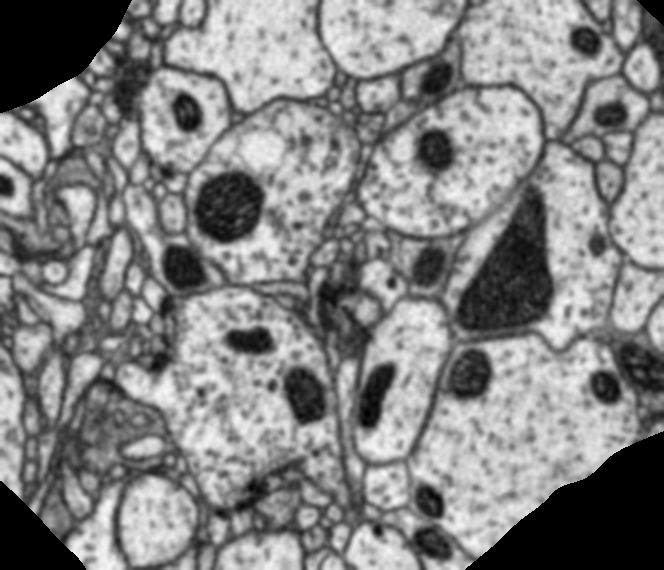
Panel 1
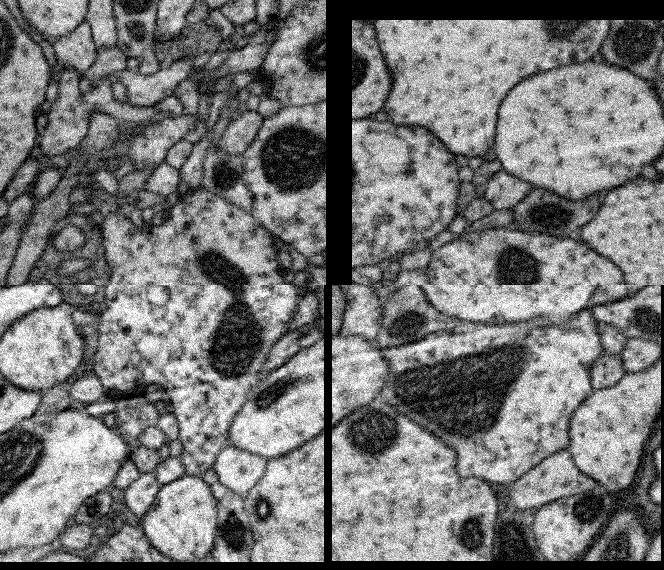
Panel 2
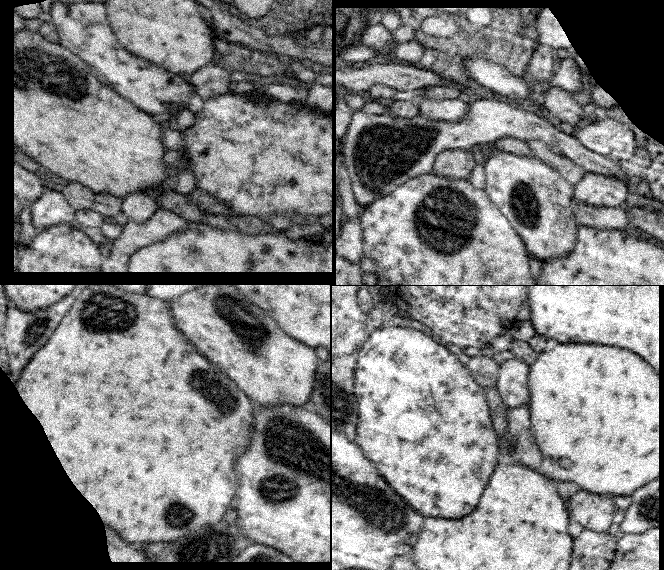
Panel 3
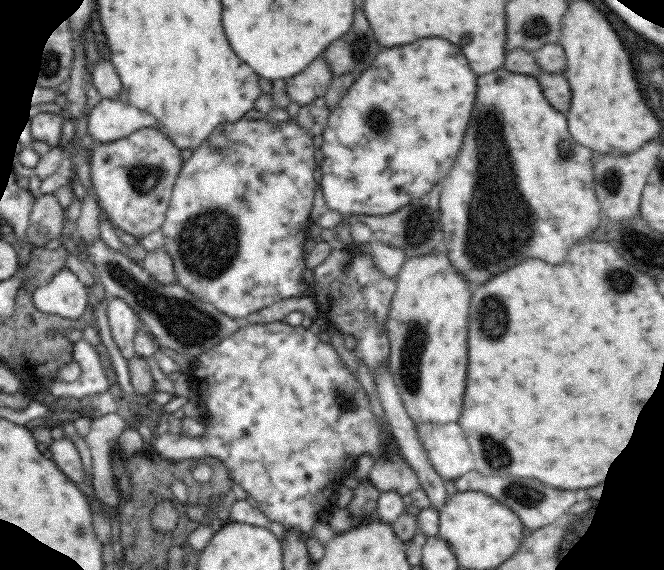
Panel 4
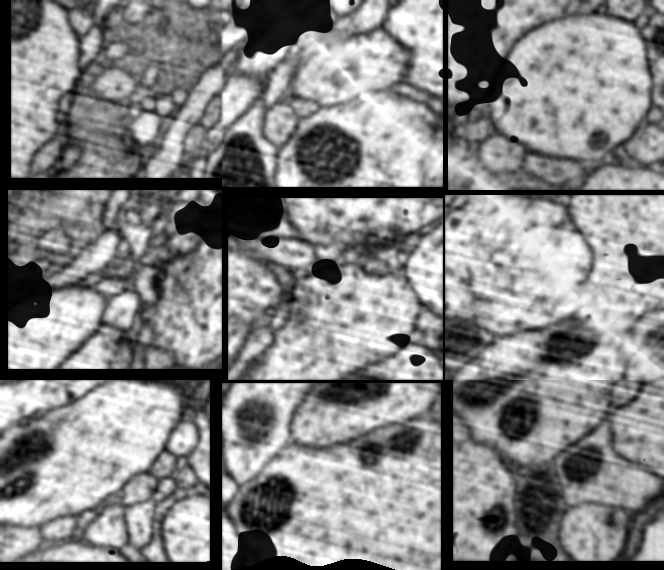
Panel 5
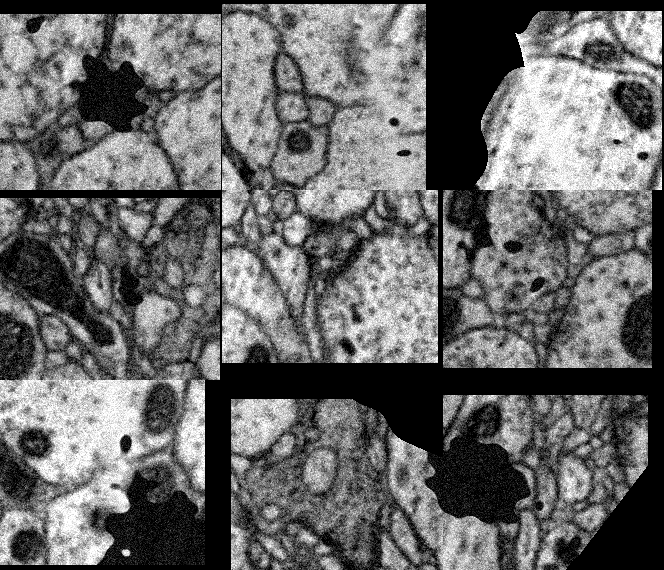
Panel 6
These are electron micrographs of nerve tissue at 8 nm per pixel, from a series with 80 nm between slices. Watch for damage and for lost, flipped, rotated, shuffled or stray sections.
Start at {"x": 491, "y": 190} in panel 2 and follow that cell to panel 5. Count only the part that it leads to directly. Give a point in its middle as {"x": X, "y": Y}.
{"x": 503, "y": 156}

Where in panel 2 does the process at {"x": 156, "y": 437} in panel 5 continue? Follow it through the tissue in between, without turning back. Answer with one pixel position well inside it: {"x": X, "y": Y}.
{"x": 19, "y": 490}

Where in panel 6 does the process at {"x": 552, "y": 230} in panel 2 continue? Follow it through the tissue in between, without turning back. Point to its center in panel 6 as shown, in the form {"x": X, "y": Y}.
{"x": 52, "y": 146}

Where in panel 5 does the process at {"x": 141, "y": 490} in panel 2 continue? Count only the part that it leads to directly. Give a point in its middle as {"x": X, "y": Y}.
{"x": 138, "y": 518}

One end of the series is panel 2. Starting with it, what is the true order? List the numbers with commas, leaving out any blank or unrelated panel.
2, 1, 4, 6, 3, 5

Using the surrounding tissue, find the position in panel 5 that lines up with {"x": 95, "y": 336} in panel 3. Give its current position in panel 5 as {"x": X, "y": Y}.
{"x": 285, "y": 529}

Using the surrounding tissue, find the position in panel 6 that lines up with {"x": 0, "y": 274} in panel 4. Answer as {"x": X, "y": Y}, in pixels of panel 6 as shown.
{"x": 213, "y": 342}

